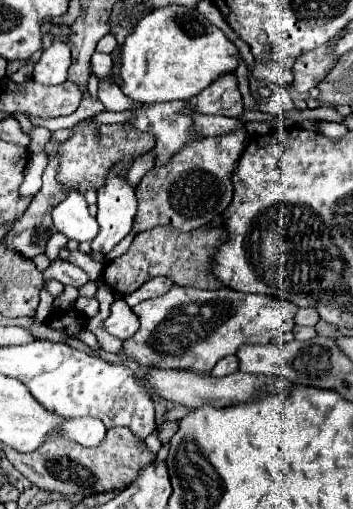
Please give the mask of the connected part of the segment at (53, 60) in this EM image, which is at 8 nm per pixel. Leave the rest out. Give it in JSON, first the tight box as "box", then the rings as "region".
{"box":[32,24,72,84],"region":[[[54,24],[50,28],[52,44],[46,48],[40,56],[40,60],[34,66],[32,78],[42,84],[62,84],[66,82],[68,68],[72,64],[72,54],[68,46],[70,38],[70,26],[68,24]]]}

